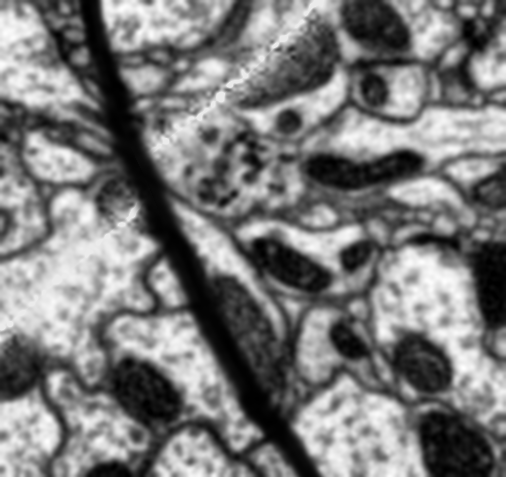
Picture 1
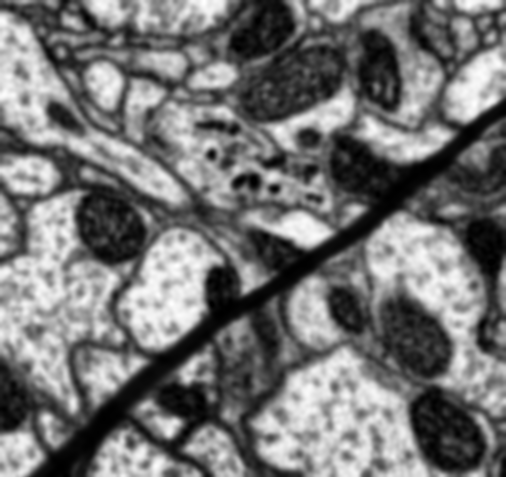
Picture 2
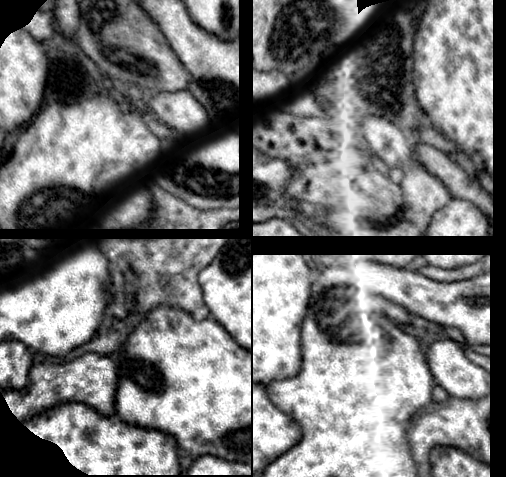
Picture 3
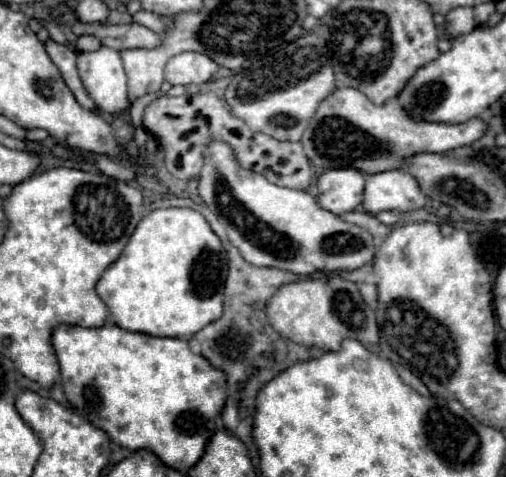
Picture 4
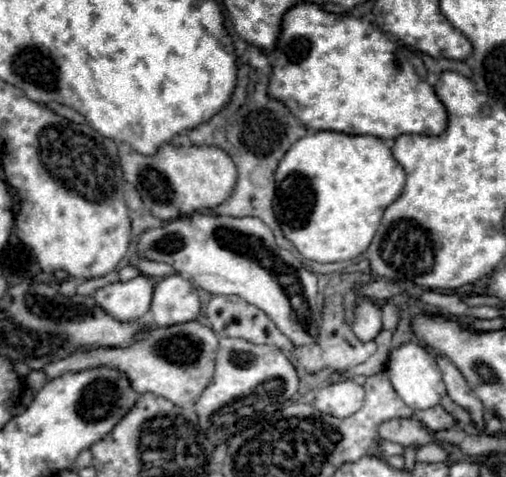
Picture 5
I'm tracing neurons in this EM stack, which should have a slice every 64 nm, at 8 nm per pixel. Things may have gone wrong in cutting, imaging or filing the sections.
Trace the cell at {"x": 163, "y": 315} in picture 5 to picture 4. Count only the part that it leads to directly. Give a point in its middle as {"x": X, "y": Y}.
{"x": 341, "y": 191}

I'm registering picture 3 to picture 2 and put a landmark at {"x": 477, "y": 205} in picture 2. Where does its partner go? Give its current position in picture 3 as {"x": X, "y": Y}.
{"x": 90, "y": 61}

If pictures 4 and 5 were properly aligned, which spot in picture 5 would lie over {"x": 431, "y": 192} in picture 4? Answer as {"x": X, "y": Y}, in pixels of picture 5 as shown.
{"x": 82, "y": 305}

